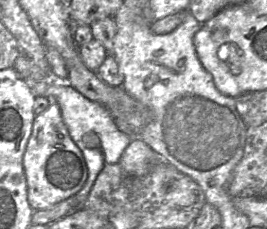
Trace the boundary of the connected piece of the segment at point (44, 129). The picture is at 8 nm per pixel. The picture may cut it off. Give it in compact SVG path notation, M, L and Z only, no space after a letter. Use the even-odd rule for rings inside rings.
M51 101L48 108L34 118L32 132L23 155L23 169L27 200L34 211L50 208L76 195L86 182L88 169L85 159L71 139L56 102Z

